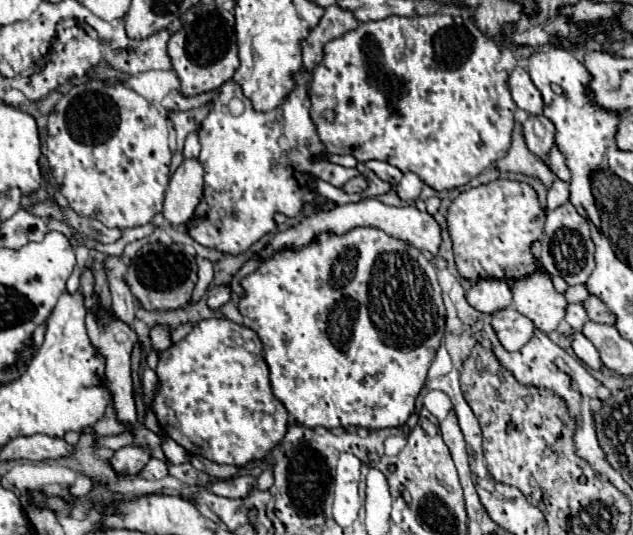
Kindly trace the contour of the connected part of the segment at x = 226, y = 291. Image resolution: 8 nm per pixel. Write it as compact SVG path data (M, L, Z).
M219 284L209 290L209 308L221 308L227 300L231 298L231 286L229 284Z

